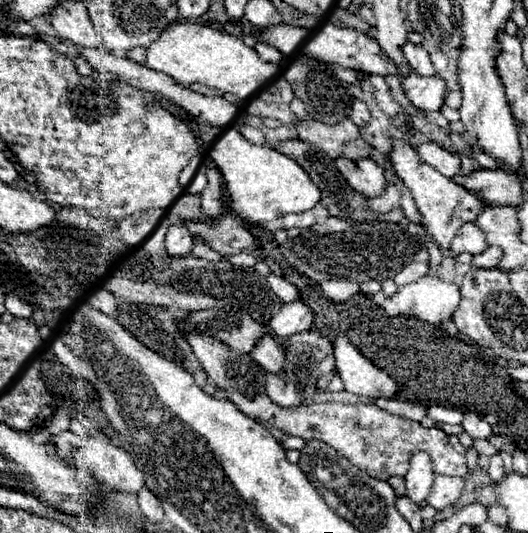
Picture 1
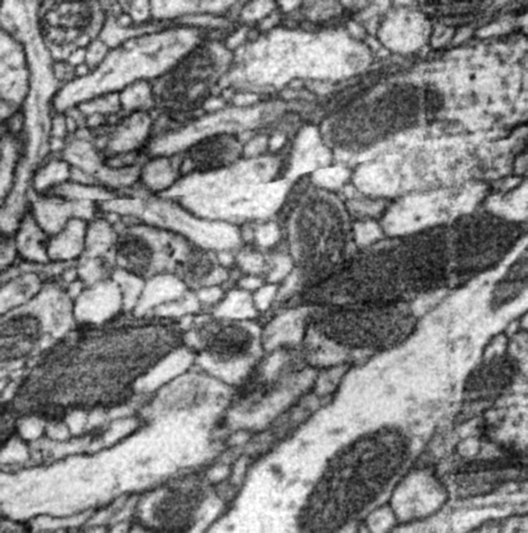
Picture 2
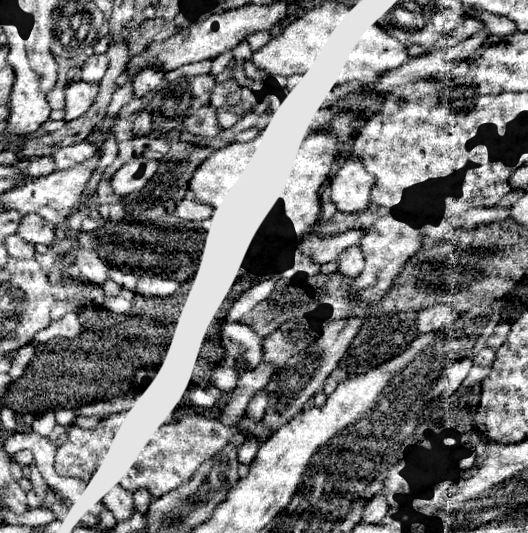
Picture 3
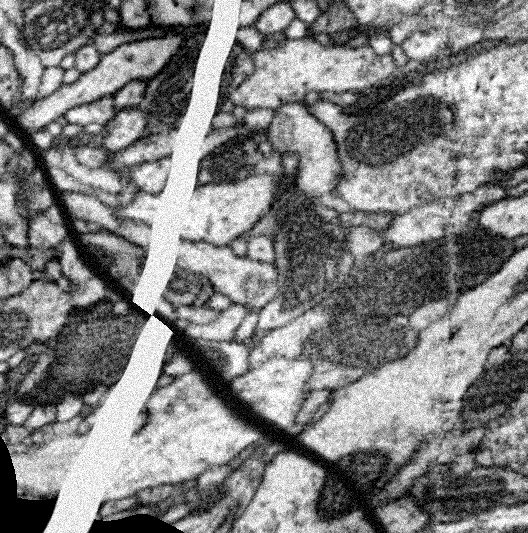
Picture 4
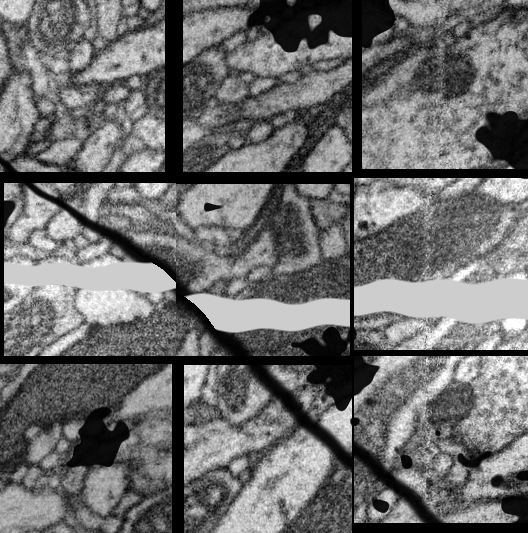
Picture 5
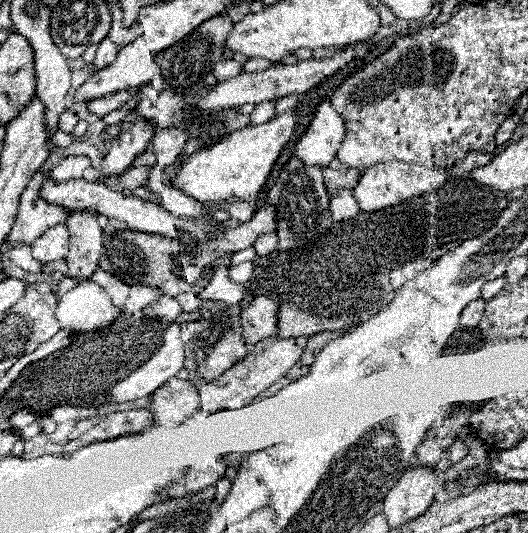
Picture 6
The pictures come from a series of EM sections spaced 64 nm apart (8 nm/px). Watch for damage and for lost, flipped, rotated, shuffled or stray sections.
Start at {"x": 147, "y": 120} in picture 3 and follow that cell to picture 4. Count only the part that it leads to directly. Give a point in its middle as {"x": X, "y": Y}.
{"x": 131, "y": 95}

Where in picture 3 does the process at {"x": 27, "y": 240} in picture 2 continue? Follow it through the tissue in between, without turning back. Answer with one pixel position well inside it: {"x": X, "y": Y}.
{"x": 15, "y": 248}

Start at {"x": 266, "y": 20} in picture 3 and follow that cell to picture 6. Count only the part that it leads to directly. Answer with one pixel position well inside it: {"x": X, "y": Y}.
{"x": 153, "y": 30}

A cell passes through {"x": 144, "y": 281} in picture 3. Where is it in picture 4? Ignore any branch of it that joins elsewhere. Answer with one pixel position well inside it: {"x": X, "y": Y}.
{"x": 193, "y": 315}

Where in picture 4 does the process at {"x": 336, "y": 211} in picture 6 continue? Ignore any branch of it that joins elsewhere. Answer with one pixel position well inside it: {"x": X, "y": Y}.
{"x": 364, "y": 241}

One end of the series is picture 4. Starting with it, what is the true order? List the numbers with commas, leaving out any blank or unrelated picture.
4, 2, 6, 5, 1, 3

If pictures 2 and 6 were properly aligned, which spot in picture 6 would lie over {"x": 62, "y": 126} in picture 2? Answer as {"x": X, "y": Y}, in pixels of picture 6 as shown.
{"x": 74, "y": 125}

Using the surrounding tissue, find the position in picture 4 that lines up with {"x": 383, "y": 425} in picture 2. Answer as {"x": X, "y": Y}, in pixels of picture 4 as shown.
{"x": 366, "y": 440}

